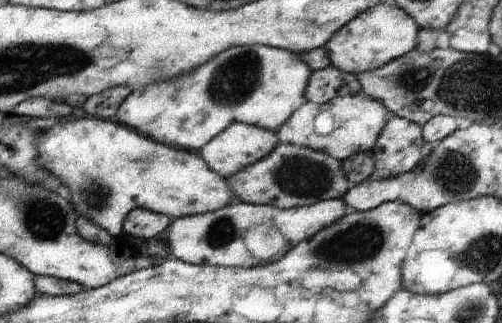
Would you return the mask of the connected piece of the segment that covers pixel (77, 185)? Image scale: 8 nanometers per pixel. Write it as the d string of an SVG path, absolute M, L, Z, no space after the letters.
M94 117L75 121L60 120L60 123L49 127L47 131L41 131L39 137L41 137L41 153L37 159L41 161L41 169L49 169L49 173L61 181L61 186L64 188L62 192L78 216L100 225L114 238L123 235L123 221L127 213L133 209L148 209L174 220L217 211L235 202L225 178L209 169L198 152L157 143L114 120Z

